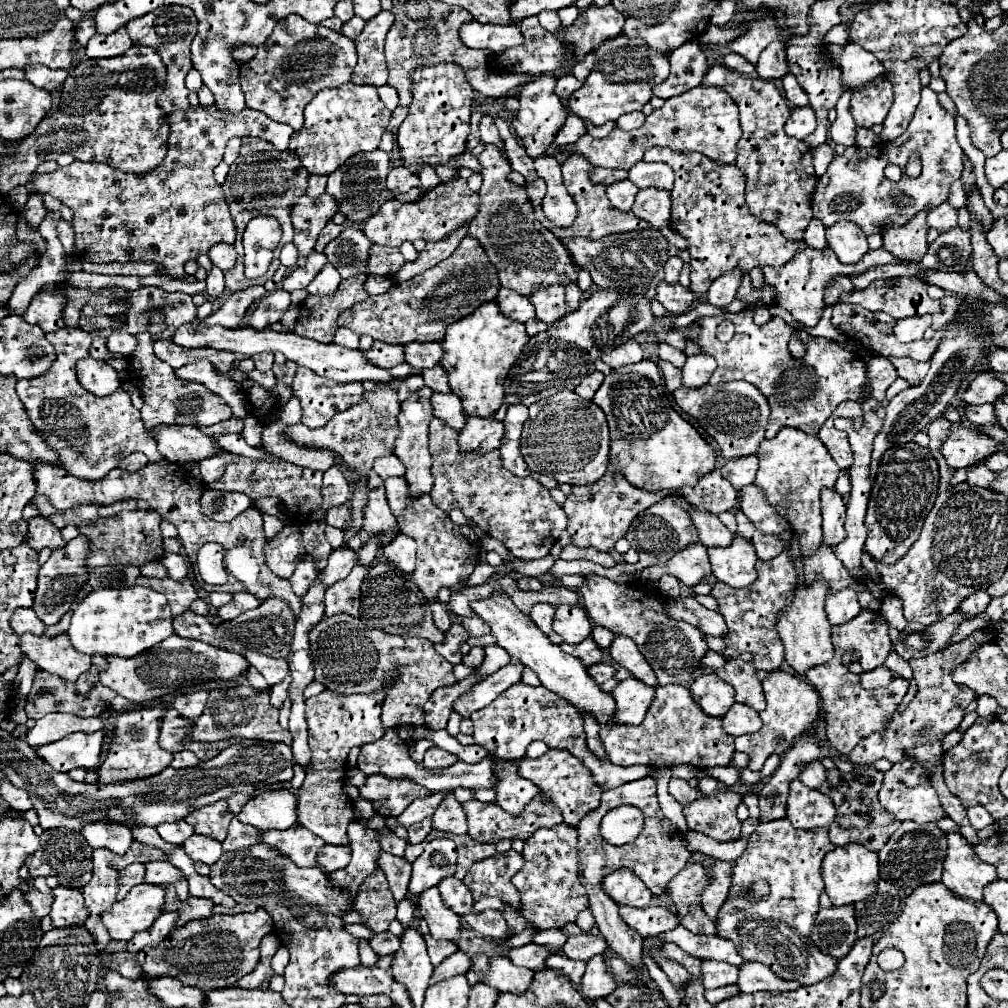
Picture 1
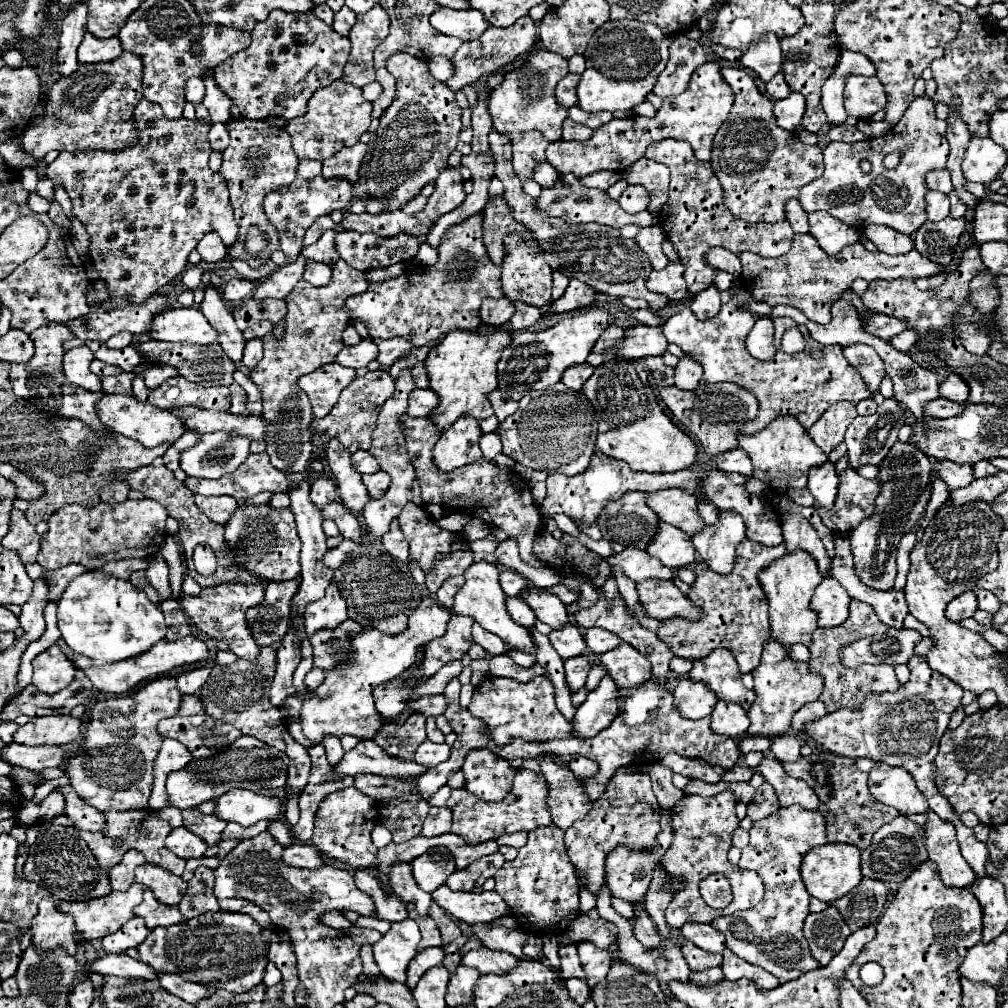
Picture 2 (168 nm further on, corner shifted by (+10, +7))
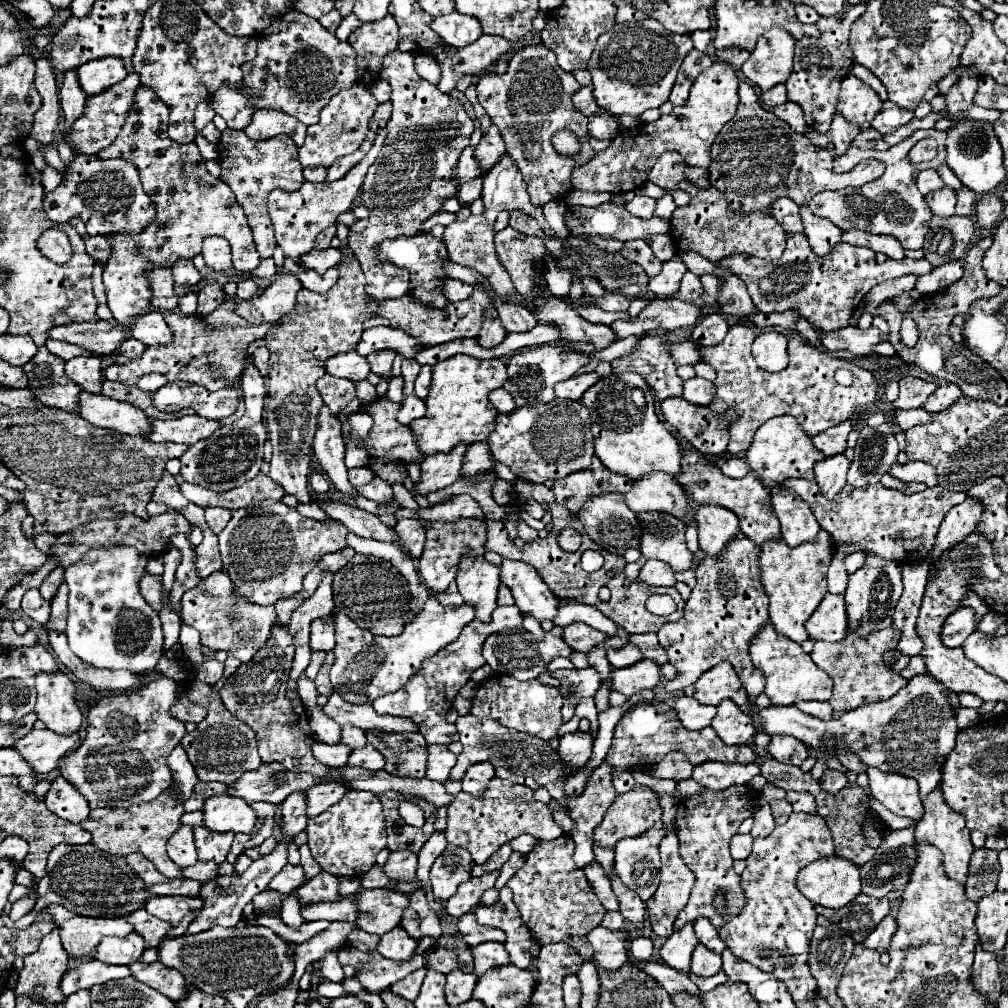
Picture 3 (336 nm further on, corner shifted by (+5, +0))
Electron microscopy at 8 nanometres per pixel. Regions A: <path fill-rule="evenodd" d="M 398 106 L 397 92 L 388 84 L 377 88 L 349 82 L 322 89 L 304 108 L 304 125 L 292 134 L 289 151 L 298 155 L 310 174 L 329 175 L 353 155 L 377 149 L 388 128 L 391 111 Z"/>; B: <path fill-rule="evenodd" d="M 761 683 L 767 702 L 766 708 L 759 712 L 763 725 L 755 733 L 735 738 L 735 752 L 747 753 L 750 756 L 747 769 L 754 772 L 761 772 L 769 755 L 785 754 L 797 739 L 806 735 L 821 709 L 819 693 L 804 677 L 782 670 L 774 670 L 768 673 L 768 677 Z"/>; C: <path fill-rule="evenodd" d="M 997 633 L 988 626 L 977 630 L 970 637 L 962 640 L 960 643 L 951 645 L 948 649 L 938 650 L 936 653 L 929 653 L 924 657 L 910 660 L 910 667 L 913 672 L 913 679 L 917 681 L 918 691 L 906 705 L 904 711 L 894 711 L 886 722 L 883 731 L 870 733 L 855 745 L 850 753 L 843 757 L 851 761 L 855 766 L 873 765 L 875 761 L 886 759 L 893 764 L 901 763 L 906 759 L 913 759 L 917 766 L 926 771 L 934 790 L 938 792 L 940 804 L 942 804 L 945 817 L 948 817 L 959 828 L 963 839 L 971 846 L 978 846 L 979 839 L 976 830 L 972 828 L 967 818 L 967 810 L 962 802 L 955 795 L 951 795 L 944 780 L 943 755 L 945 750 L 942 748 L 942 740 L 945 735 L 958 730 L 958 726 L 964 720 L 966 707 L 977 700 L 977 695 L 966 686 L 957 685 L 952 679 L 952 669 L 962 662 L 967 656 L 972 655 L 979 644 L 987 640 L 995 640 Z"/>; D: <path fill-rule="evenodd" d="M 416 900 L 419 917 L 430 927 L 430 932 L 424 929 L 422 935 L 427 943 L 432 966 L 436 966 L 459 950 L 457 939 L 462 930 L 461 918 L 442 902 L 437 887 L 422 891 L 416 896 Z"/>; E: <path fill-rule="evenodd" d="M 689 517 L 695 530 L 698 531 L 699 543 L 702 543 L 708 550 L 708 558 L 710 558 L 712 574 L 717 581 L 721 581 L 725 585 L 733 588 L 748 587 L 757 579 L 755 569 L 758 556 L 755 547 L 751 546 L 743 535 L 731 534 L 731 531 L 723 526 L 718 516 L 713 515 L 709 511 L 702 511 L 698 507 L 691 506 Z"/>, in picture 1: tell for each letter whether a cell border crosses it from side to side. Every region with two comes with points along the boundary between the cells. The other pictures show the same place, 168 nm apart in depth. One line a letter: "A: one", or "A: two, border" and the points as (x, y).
A: two, border (377, 88), (376, 92), (379, 100), (390, 111)
B: one
C: one
D: two, border (429, 932), (434, 938), (456, 942)
E: two, border (733, 534), (726, 546), (718, 545), (707, 548)

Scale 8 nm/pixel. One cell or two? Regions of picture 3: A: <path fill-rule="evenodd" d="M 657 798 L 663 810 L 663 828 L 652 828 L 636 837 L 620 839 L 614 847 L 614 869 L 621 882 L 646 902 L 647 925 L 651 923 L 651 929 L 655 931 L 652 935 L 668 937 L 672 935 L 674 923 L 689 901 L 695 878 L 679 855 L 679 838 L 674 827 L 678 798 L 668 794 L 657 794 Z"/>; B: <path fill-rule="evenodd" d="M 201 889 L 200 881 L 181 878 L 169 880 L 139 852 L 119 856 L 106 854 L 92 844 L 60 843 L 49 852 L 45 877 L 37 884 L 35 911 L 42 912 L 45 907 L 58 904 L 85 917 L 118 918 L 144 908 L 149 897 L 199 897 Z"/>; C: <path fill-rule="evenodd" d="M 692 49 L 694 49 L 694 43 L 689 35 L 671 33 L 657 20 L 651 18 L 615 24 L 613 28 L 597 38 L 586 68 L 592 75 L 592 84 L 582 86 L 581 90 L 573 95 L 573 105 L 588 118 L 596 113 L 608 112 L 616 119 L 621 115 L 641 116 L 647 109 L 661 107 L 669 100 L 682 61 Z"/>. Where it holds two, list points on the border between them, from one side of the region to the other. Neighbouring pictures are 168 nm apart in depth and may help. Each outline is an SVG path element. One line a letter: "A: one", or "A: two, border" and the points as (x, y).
A: two, border (663, 828), (666, 832), (658, 844), (660, 862), (659, 883), (654, 893), (645, 901)
B: two, border (126, 856), (129, 867), (146, 885), (169, 881)
C: two, border (592, 83), (593, 97), (596, 103), (606, 111)

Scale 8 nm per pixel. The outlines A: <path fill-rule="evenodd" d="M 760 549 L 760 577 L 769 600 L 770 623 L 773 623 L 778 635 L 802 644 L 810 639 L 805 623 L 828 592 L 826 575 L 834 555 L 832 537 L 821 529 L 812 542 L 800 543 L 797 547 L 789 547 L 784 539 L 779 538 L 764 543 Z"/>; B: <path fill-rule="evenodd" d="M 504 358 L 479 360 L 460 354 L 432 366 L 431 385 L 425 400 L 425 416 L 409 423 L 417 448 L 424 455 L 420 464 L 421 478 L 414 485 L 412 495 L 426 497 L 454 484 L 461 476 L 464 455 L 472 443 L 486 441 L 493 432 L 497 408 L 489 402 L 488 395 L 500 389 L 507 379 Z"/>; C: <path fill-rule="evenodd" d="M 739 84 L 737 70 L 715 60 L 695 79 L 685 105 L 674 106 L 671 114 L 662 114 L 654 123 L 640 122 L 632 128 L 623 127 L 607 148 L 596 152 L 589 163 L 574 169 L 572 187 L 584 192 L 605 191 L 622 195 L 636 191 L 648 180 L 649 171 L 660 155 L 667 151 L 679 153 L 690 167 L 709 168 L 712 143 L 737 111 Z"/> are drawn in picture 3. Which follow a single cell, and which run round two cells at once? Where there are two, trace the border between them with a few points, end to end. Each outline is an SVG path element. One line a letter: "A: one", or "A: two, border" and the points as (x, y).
A: one
B: two, border (467, 446), (461, 442), (449, 451), (434, 452), (424, 457)
C: one

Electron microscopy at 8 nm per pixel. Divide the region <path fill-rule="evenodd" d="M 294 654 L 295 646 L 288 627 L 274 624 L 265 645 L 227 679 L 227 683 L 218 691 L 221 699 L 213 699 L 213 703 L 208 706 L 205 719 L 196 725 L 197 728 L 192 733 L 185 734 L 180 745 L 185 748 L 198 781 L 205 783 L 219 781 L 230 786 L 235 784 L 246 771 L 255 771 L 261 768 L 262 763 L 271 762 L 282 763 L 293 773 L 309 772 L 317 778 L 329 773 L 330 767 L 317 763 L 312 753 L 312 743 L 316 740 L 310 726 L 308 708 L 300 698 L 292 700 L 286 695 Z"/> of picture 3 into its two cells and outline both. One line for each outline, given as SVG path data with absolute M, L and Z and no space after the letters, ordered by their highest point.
M274 624L265 645L247 663L242 663L218 692L226 709L253 728L262 763L278 762L293 773L309 772L322 778L329 773L330 767L314 759L312 743L316 740L308 708L300 698L292 700L286 695L294 654L295 646L288 627Z
M213 699L208 706L208 714L201 723L196 725L192 733L185 734L180 745L185 748L191 761L198 781L209 783L219 781L228 786L235 784L246 771L255 771L261 768L261 758L258 754L258 744L253 728L232 715L222 699Z

